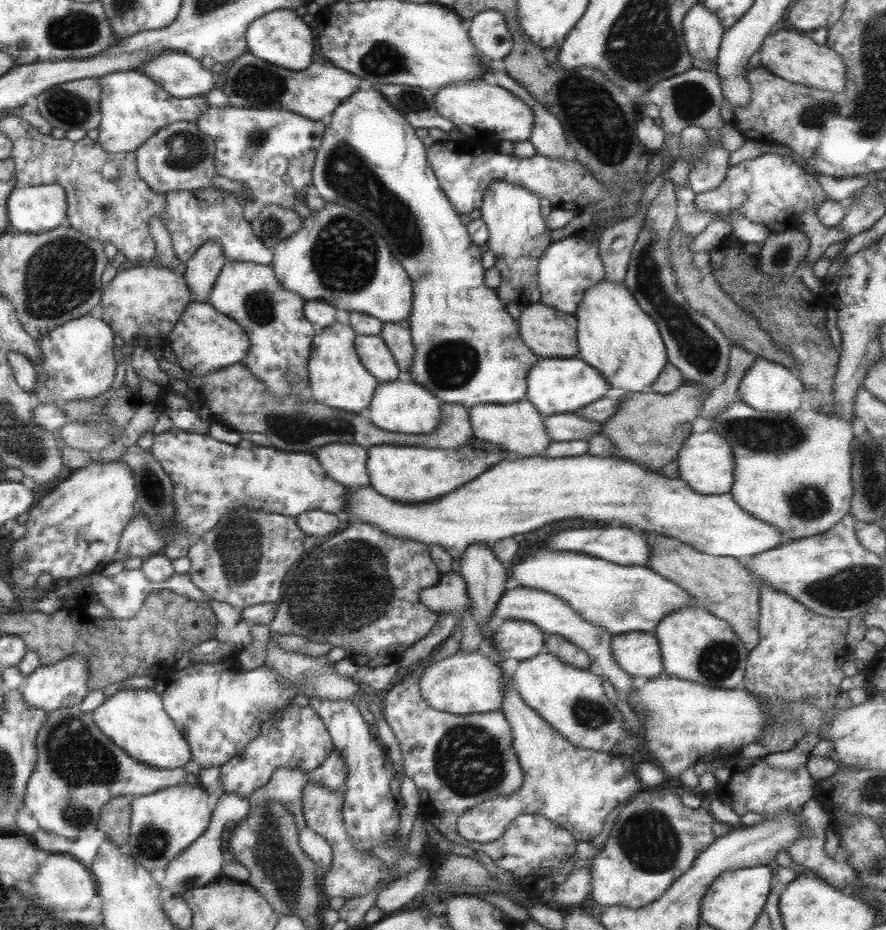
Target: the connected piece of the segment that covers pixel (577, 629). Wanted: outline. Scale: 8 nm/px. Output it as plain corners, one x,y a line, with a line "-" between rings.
510,585
507,591
498,601
491,620
494,624
505,620
516,619
531,622
539,626
547,635
558,635
572,644
580,647
590,657
592,669
601,676
608,678
612,687
619,692
620,696
627,699
637,688
634,686
631,676
619,668
612,656
611,634
601,626
596,626
585,618
582,618
567,602
559,596
536,590
532,587

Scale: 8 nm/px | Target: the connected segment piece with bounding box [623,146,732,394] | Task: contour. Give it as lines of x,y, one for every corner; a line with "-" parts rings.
664,146
659,152
664,154
663,171
660,173
664,177
664,184
648,206
623,283
632,292
640,308
657,322
667,351
668,363
678,368
686,383
699,385
708,394
725,381
732,344
709,318
702,316
688,304
672,275
672,265
668,260
668,238
676,224
677,198
675,184
667,178
666,171
672,167
673,158

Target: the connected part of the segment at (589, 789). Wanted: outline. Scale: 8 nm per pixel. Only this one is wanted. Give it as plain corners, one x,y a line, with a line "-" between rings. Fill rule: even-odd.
499,657
503,672
504,700
501,712
510,725
513,750
524,771
522,786
512,795
498,795
470,807
457,822
457,833
466,840
484,844
501,840
512,820
520,814
539,814
568,830
579,841
591,841
602,832
604,821
612,810
642,792
636,766
621,755
582,750
550,727
530,706
526,705
512,684
514,661

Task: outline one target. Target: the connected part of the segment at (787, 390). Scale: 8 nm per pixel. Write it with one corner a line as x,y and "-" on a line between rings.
758,359
740,381
737,397
750,408
760,412
792,414
804,407
801,396
805,388
796,371
768,359

